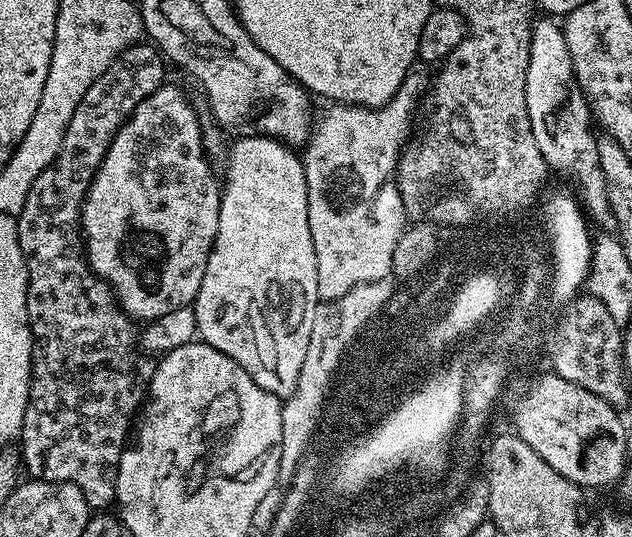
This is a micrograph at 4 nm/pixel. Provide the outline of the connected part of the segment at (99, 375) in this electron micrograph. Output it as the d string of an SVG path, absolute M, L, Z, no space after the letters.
M139 42L124 49L112 66L108 66L108 70L104 70L92 86L88 86L88 94L80 98L80 106L76 106L76 114L72 114L72 122L68 122L68 130L64 130L60 154L56 154L48 170L44 170L33 182L27 202L16 217L20 250L28 270L26 305L32 341L30 397L20 429L20 460L27 477L76 486L94 510L106 510L110 508L109 504L115 503L118 463L122 451L126 449L132 425L148 395L155 361L140 351L140 336L135 321L118 307L110 285L95 276L86 263L80 231L82 201L86 199L86 191L102 165L114 135L148 94L167 83L166 68L167 61L153 43Z

